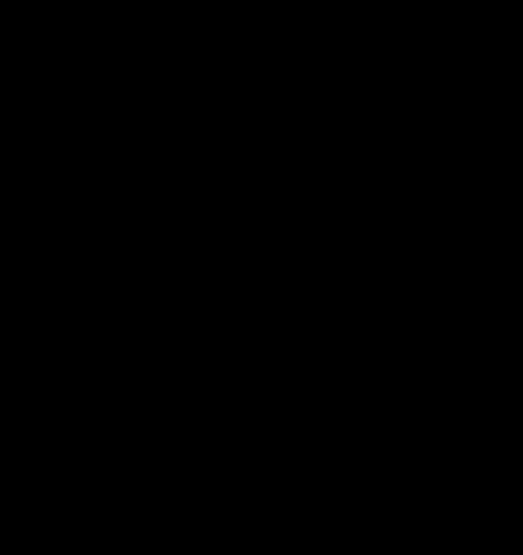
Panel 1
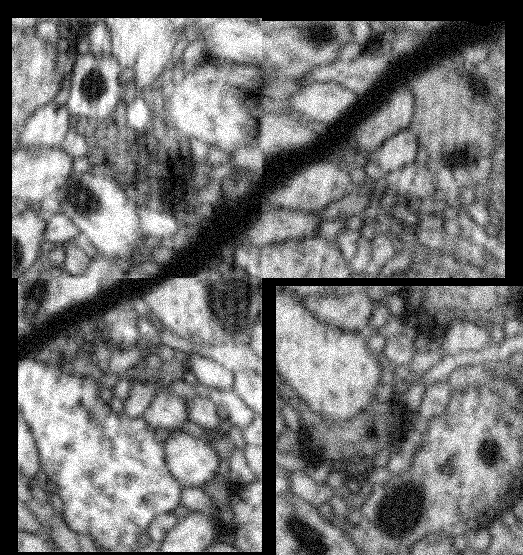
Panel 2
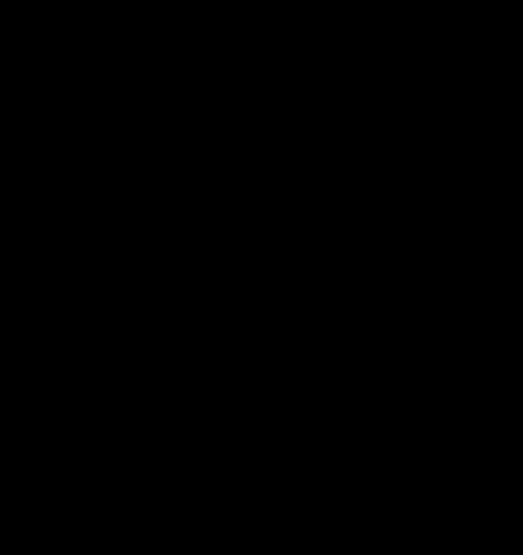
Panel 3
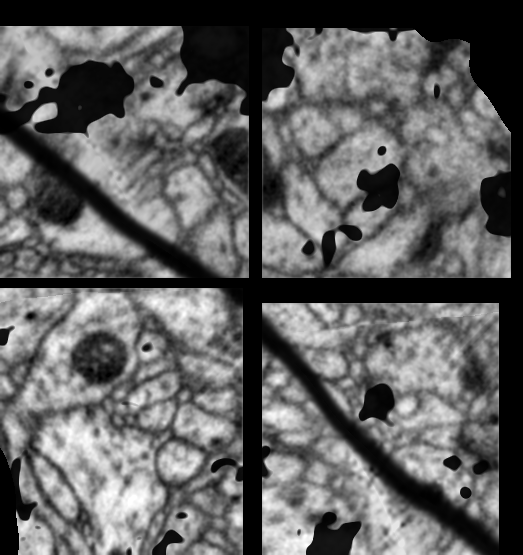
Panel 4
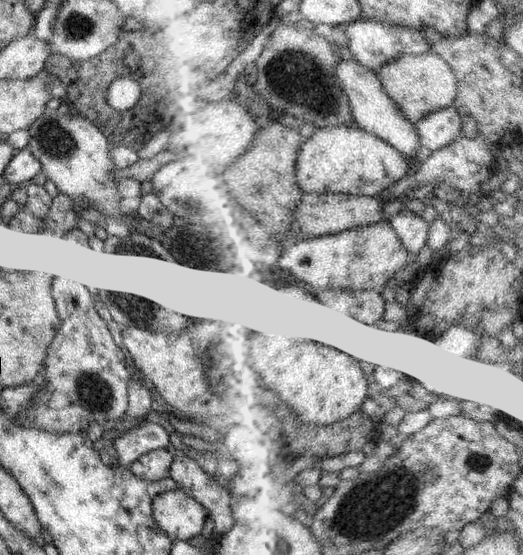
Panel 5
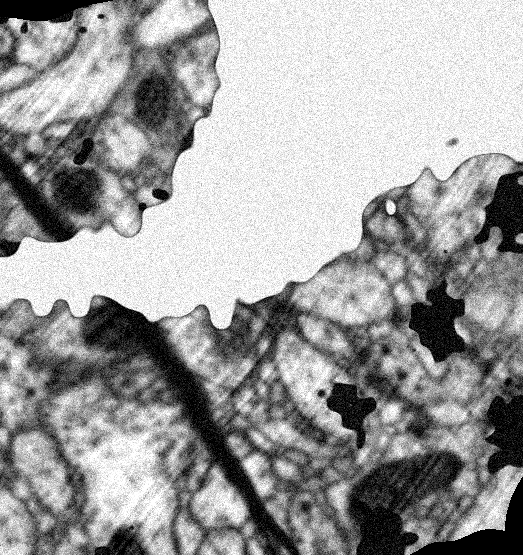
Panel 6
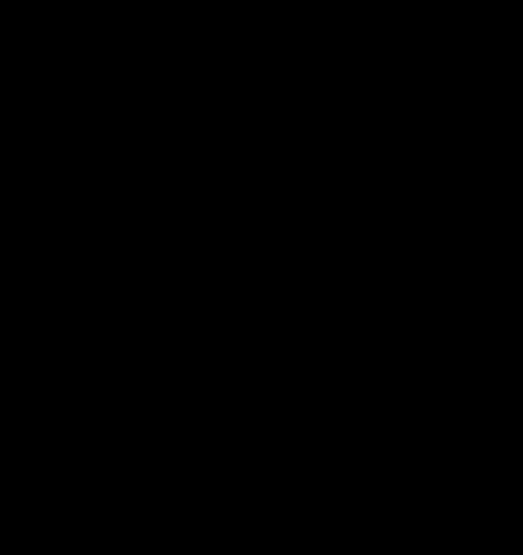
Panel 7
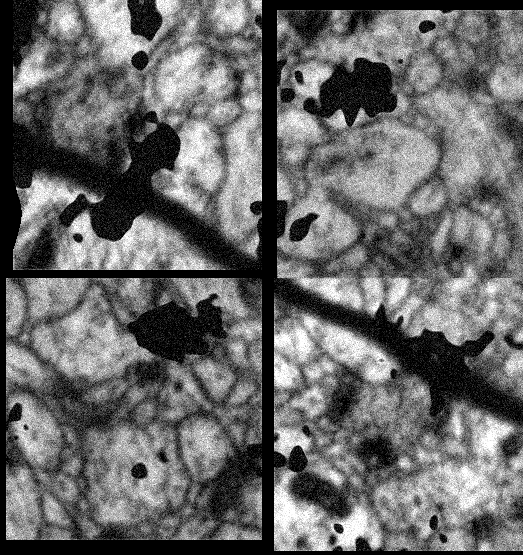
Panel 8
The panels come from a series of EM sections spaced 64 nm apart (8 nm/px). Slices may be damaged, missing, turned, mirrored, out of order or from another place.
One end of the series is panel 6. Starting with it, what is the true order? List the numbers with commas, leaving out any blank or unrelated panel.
6, 4, 5, 2, 8

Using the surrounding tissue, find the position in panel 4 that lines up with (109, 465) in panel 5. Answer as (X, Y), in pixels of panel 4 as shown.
(121, 429)

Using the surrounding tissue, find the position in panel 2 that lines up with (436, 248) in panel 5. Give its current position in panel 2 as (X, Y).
(383, 265)

